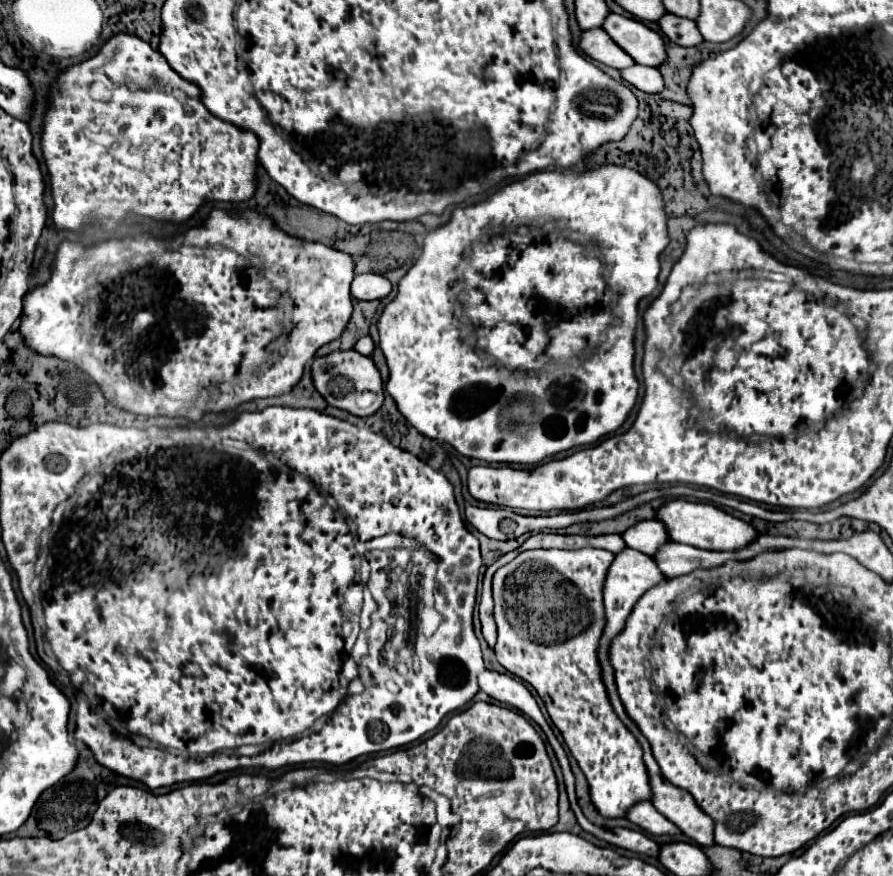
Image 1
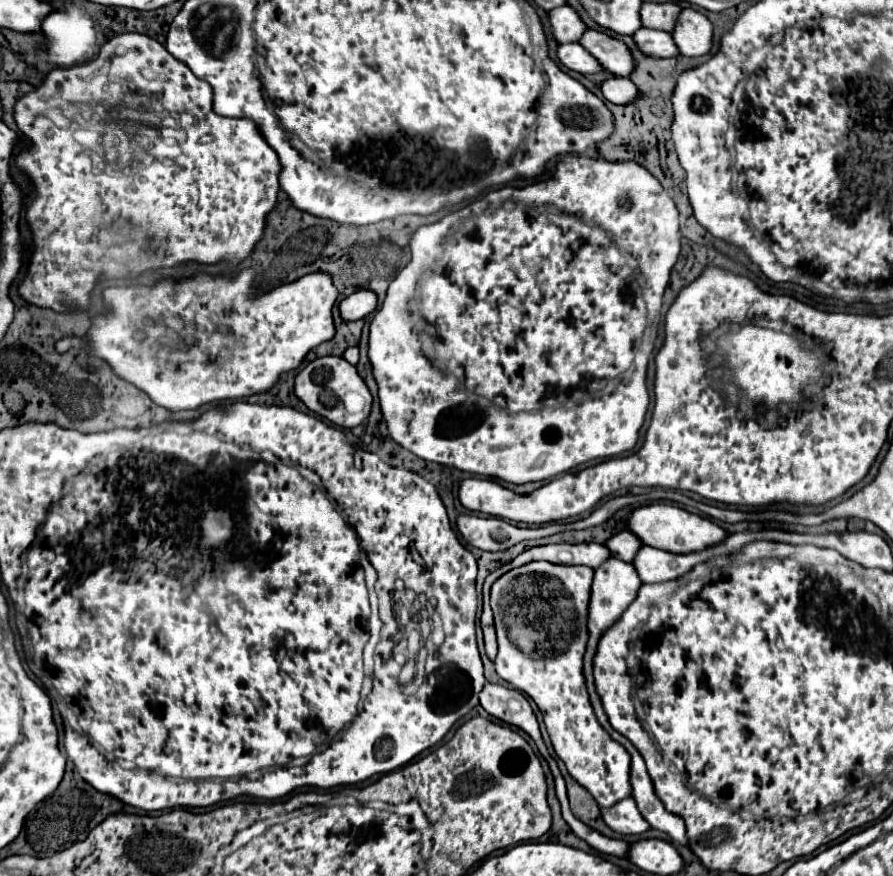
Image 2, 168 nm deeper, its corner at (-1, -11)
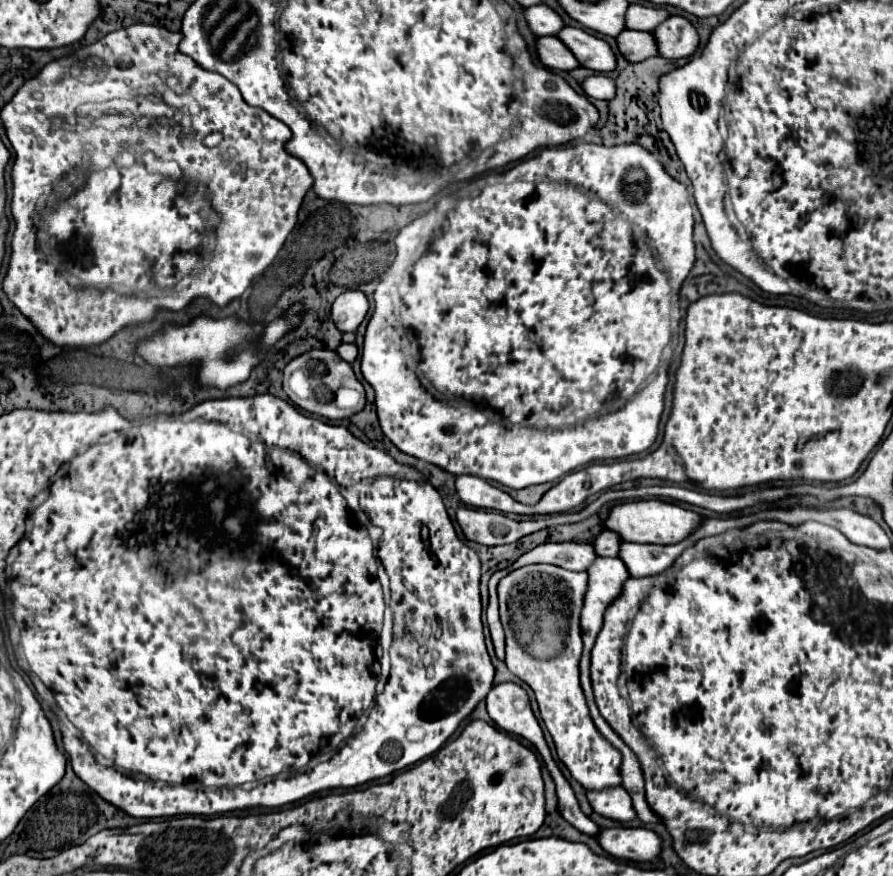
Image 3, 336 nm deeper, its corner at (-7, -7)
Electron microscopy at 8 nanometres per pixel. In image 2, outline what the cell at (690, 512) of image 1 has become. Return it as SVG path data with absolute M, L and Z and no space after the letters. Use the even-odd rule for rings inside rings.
M647 505L639 507L629 515L629 531L633 531L645 545L651 545L655 549L673 551L673 553L693 553L707 549L709 545L715 545L715 541L721 541L727 531L723 531L719 525L715 525L711 519L689 513L685 509L673 507L673 505Z

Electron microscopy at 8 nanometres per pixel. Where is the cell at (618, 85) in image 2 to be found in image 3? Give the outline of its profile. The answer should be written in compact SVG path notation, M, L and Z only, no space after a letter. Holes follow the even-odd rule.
M593 75L581 81L583 95L593 97L593 99L613 99L615 97L615 81L605 77L605 75Z

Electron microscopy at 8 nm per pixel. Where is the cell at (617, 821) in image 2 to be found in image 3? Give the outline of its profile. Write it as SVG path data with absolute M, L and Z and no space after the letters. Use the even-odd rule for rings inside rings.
M611 787L611 789L599 789L599 791L587 791L587 799L591 807L609 819L615 821L631 821L635 819L635 811L631 805L631 797L623 787Z

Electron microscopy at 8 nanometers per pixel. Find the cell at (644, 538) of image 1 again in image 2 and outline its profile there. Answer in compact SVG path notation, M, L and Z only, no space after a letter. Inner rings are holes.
M621 531L621 533L613 535L605 545L609 547L611 557L631 563L633 557L637 555L637 549L641 549L643 543L641 543L639 537L635 537L635 533L631 533L631 531Z

